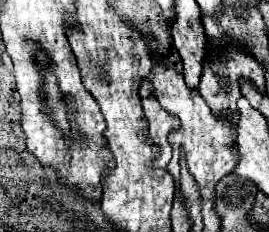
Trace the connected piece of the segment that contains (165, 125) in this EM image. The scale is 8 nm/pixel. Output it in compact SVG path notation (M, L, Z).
M144 98L142 100L142 108L144 108L146 120L150 124L150 138L156 144L160 144L160 148L162 148L162 154L158 156L158 160L154 164L158 168L166 168L168 166L168 160L172 156L172 146L168 142L168 134L170 134L170 130L178 128L178 118L174 118L156 100L150 100L150 98Z

